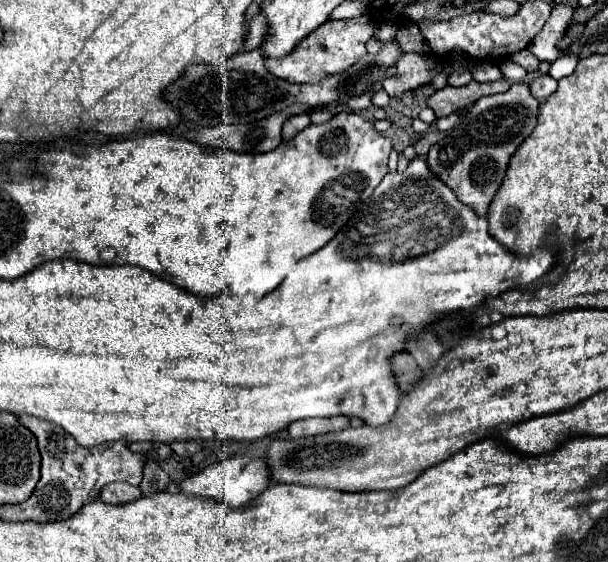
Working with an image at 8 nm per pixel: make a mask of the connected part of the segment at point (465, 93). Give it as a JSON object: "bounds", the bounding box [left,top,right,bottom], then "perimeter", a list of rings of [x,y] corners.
{"bounds":[426,79,510,117],"perimeter":[[[502,79],[498,83],[484,83],[484,85],[472,81],[466,87],[450,87],[448,85],[448,87],[436,91],[434,95],[430,95],[426,99],[426,103],[430,109],[434,109],[436,117],[444,117],[444,115],[456,113],[458,109],[464,109],[466,105],[476,103],[480,97],[504,93],[504,91],[508,91],[508,87],[510,87],[508,79]]]}

